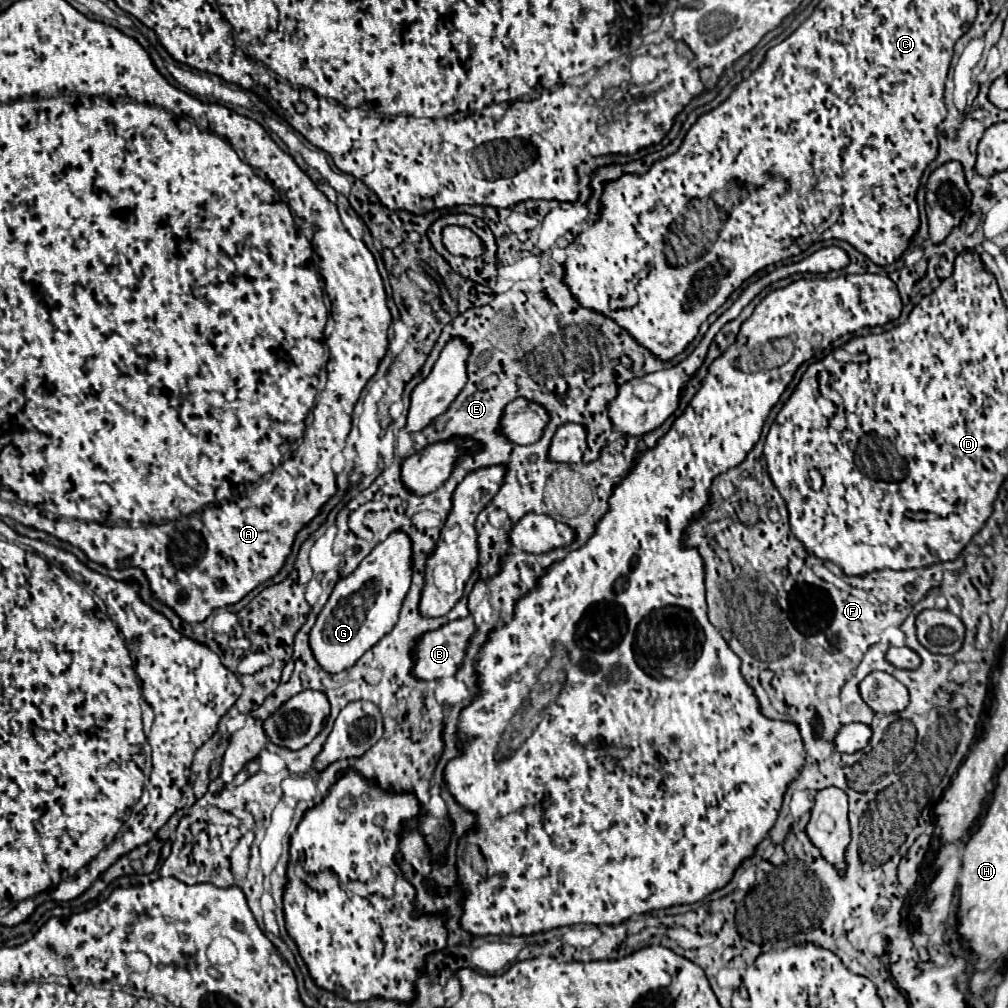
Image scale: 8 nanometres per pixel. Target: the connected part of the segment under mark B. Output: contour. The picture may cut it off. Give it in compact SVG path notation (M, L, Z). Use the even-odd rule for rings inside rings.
M463 618L463 620L455 620L455 622L447 622L437 630L431 630L427 634L423 634L421 638L417 638L417 646L415 646L415 664L411 668L411 676L415 676L417 680L437 680L437 678L449 678L455 676L455 672L461 666L461 660L465 656L465 646L469 642L469 636L473 634L475 624L473 618Z

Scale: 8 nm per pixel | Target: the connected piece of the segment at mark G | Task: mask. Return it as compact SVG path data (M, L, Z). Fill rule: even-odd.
M393 532L385 542L377 544L349 576L335 584L327 604L319 612L317 622L309 632L311 652L325 672L337 674L351 668L381 640L381 636L391 632L393 624L397 624L401 600L409 590L409 564L413 564L409 538L403 532Z

